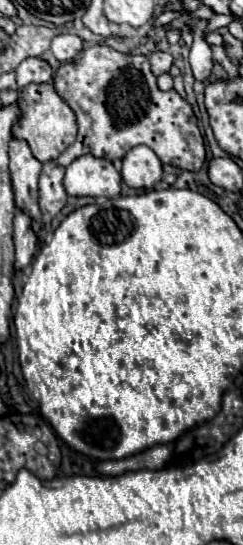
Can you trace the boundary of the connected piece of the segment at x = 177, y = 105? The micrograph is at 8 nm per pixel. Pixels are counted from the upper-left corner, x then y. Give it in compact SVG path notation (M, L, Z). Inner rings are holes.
M105 44L91 46L73 62L59 66L53 76L53 88L75 112L79 132L77 140L57 160L43 164L39 176L39 206L43 214L43 228L39 236L41 244L45 244L51 230L51 220L67 204L67 192L61 182L65 168L83 154L101 156L119 164L133 146L145 144L153 148L163 164L171 164L181 170L199 170L205 164L203 136L191 106L175 90L161 92L157 88L149 58L121 54Z

